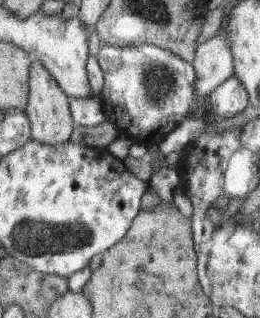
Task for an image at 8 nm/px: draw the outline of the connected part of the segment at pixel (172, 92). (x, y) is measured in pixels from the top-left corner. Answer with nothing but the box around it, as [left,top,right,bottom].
[98,44,197,145]

